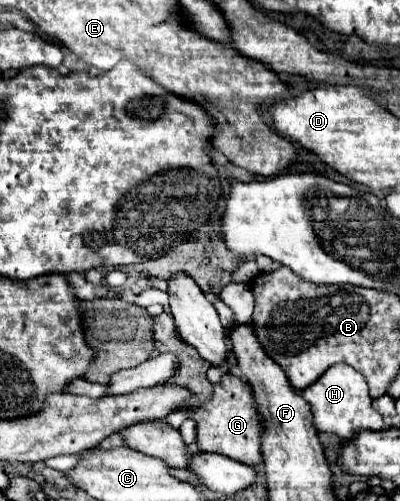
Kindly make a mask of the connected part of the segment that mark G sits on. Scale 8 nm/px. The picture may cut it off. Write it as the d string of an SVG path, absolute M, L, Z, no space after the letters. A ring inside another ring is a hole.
M160 313L158 317L154 317L154 351L150 355L156 357L156 355L162 355L162 353L174 353L178 359L180 359L180 365L176 369L176 373L170 377L170 381L166 385L182 385L186 389L190 389L192 397L184 403L180 403L176 409L178 411L192 411L192 419L196 421L196 447L200 451L208 451L208 453L220 453L220 455L226 455L226 457L232 457L234 461L240 461L240 463L246 463L246 465L260 465L262 463L262 453L260 453L260 417L254 409L254 397L252 397L252 389L248 383L244 383L240 377L234 377L232 373L226 373L222 375L220 383L210 383L208 377L206 377L206 371L212 367L208 361L204 361L194 347L190 347L188 343L184 343L178 335L176 335L176 327L174 327L174 321L170 317L170 313Z

